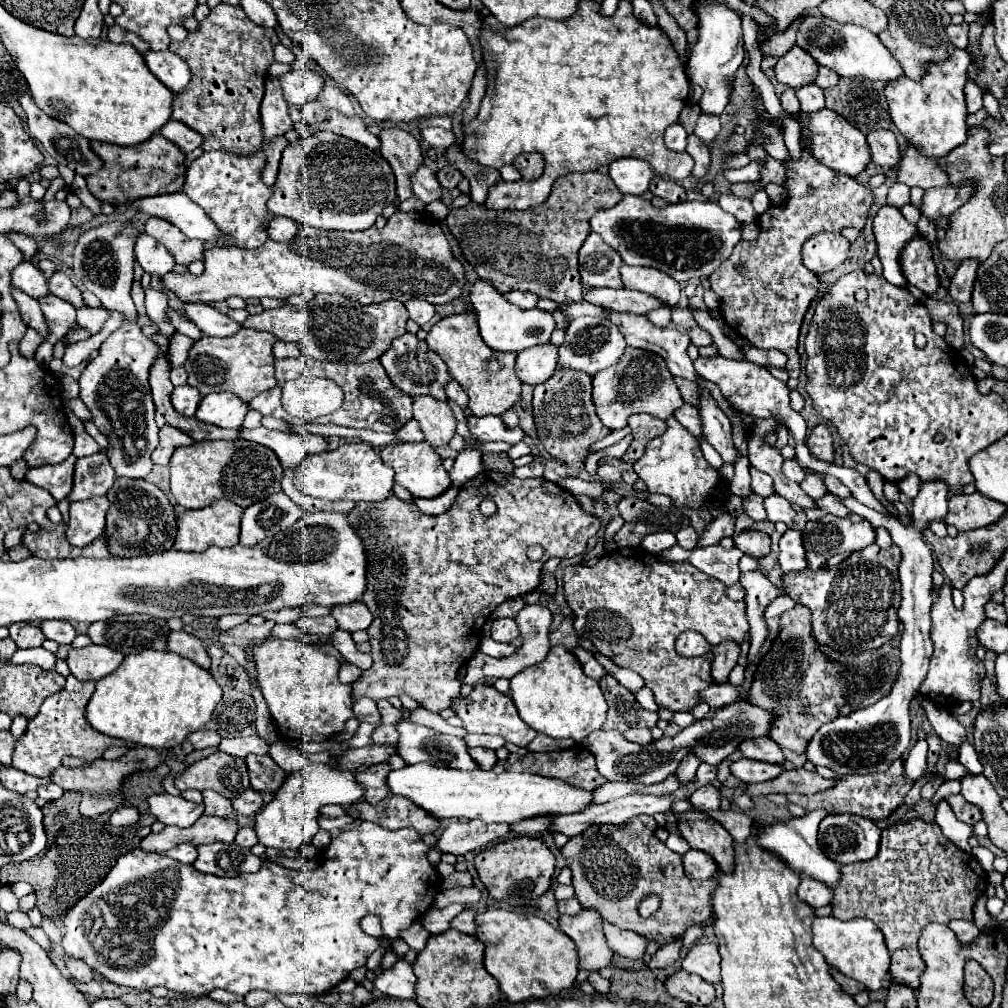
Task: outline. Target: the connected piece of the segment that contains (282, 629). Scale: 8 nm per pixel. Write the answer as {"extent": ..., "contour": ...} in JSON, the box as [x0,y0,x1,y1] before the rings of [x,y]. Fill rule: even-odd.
{"extent":[267,624,303,640],"contour":[[[275,624],[275,628],[271,630],[271,636],[267,640],[273,638],[299,638],[303,636],[301,630],[295,630],[295,624]]]}

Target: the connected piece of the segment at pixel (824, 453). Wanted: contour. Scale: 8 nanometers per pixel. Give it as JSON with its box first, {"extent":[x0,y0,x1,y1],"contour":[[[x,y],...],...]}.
{"extent":[807,424,835,464],"contour":[[[819,424],[813,428],[811,436],[807,438],[807,446],[809,446],[811,456],[815,456],[817,460],[833,464],[835,450],[833,450],[833,440],[831,440],[831,432],[829,432],[827,424]]]}

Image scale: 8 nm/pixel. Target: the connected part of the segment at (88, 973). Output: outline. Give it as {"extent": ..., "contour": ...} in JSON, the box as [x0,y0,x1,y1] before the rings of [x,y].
{"extent":[65,954,93,982],"contour":[[[65,954],[65,966],[77,982],[91,982],[93,980],[93,970],[83,960],[77,960],[77,958]]]}

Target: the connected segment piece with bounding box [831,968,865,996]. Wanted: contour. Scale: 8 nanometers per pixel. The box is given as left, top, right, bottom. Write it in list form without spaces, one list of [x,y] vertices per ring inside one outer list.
[[[831,968],[831,976],[841,984],[841,988],[847,992],[847,994],[851,994],[851,996],[855,996],[857,992],[861,992],[861,990],[865,990],[857,980],[851,980],[851,978],[847,978],[847,976],[843,976],[837,968]]]

